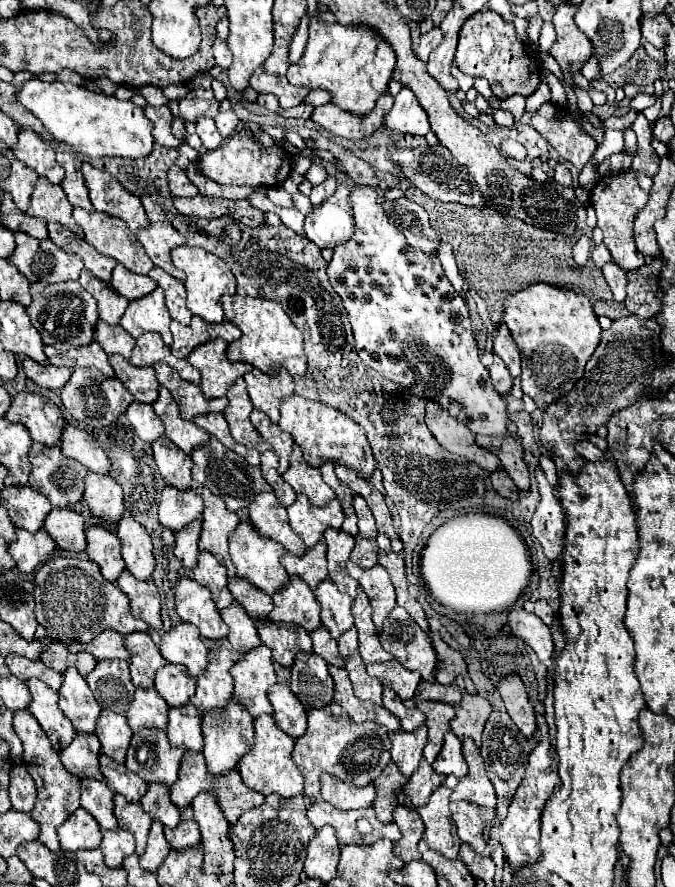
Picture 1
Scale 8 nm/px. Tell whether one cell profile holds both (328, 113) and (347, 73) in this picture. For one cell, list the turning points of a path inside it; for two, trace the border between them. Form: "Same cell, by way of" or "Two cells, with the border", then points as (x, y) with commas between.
Two cells, with the border (330, 101), (335, 106), (345, 110), (345, 112), (363, 117), (369, 115), (375, 109), (378, 99), (388, 93)

